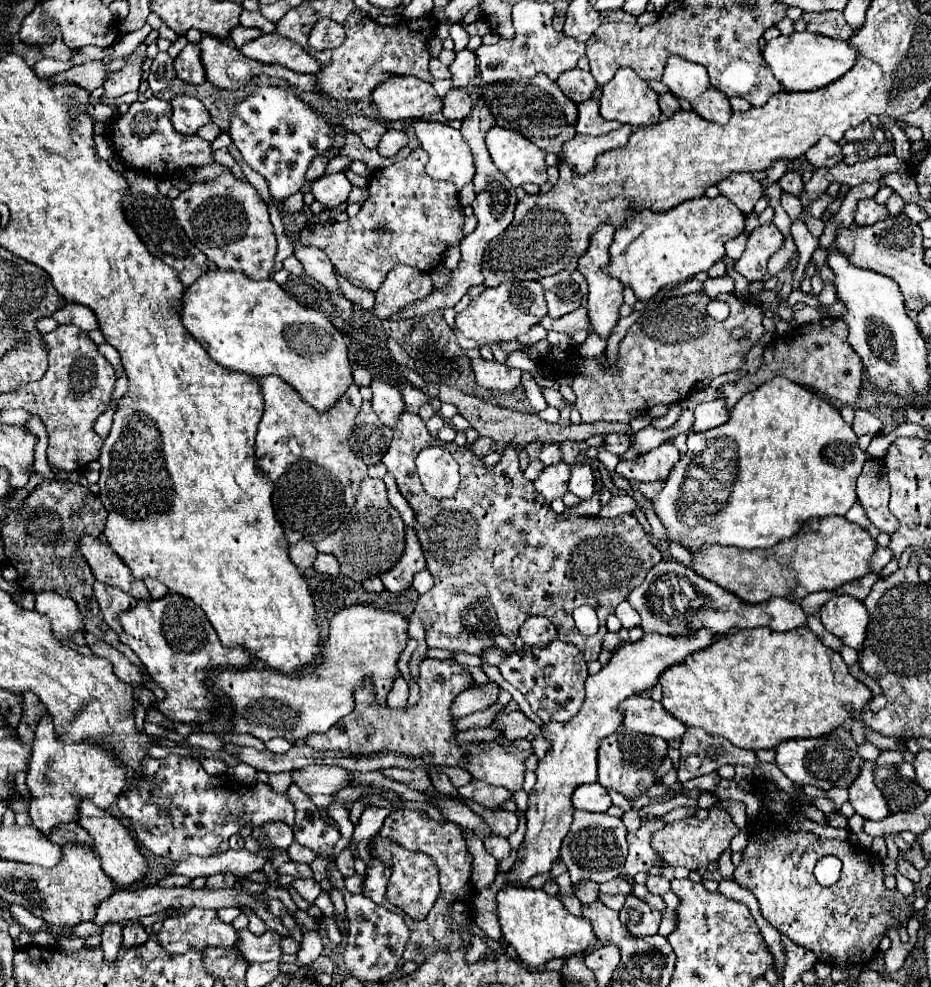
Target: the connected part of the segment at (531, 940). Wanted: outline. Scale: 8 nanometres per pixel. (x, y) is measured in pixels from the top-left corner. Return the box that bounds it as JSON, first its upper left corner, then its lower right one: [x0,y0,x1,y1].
[496,885,596,967]

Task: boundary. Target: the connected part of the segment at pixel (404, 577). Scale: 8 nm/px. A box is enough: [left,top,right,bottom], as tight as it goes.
[380,531,426,595]

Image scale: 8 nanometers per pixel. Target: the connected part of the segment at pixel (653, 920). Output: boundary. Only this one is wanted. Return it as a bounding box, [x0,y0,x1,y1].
[620,895,660,937]

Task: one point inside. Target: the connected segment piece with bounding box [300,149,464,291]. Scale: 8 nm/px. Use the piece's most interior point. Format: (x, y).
(423, 217)

